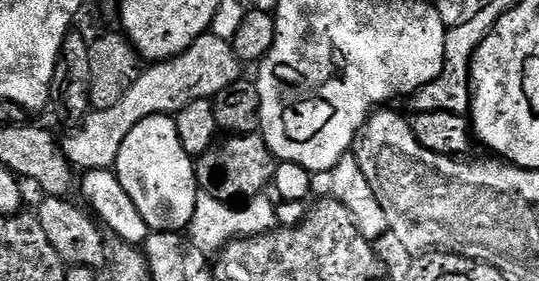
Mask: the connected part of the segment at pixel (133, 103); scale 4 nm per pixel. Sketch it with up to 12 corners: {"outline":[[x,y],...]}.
{"outline":[[209,34],[139,71],[124,98],[91,111],[62,152],[113,169],[149,116],[210,100],[239,80],[231,41]]}

